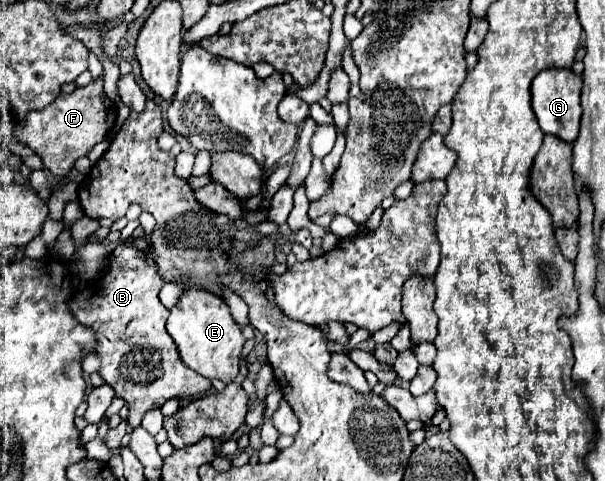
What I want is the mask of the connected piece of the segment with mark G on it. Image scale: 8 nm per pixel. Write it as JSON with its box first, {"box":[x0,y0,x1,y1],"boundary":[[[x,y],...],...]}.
{"box":[530,68,582,142],"boundary":[[[568,68],[542,70],[532,80],[532,90],[530,90],[532,92],[532,110],[538,118],[538,124],[544,134],[554,134],[564,142],[574,142],[578,138],[580,118],[582,118],[580,88],[582,88],[582,78],[576,76]]]}

